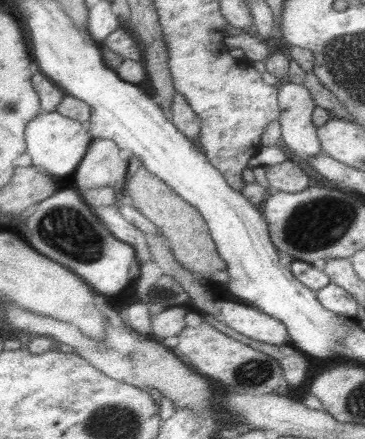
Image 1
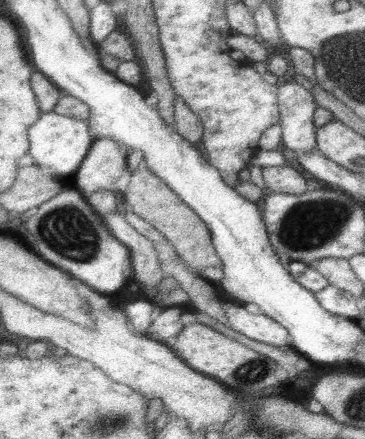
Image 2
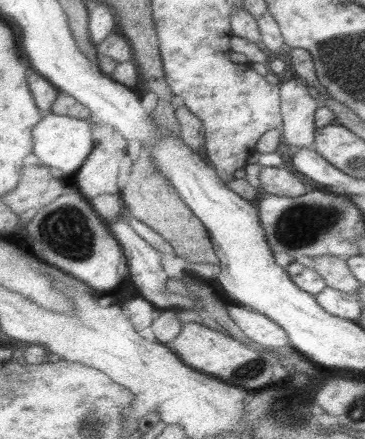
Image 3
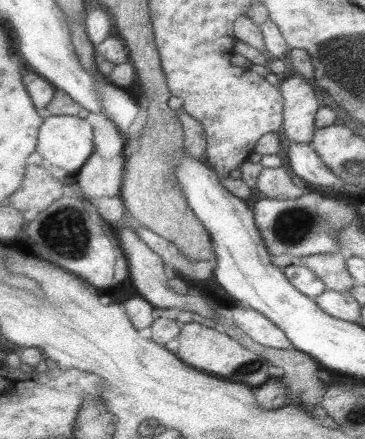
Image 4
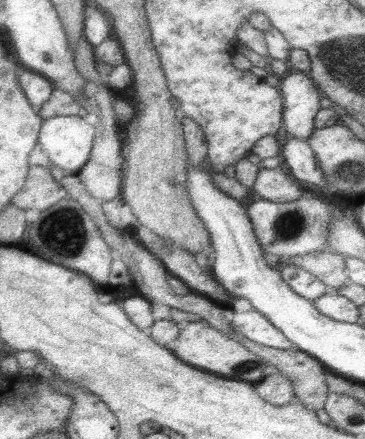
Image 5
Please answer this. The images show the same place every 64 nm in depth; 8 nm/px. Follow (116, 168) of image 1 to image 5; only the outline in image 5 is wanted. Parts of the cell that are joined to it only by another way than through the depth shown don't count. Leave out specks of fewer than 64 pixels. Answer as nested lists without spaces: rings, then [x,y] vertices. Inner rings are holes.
[[[87,162],[79,170],[79,180],[85,184],[85,190],[97,200],[97,202],[109,202],[117,196],[121,196],[121,180],[113,174],[111,168],[99,166],[95,162]]]

